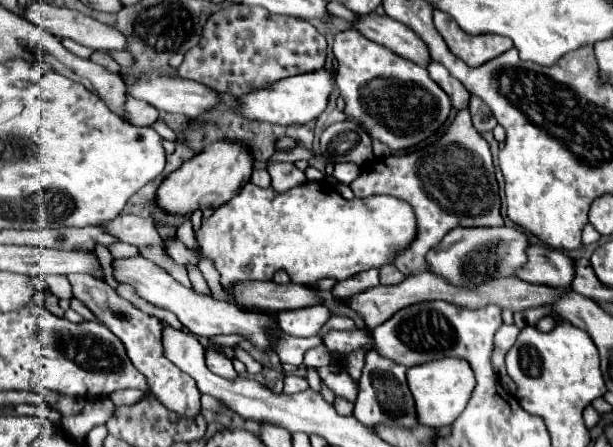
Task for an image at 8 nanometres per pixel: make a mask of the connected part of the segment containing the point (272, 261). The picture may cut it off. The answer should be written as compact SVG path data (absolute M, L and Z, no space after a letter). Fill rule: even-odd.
M251 181L235 195L229 203L215 209L209 219L201 221L201 229L195 231L197 249L189 249L177 237L163 239L167 255L177 265L199 265L199 259L209 259L221 275L221 285L231 291L233 285L243 281L271 281L275 271L287 271L289 279L303 285L315 285L325 277L343 281L359 271L371 267L383 267L395 259L395 255L407 247L415 237L415 213L401 199L391 199L391 195L377 195L367 199L345 201L329 181L305 181L289 191L275 191L273 187L261 189Z

